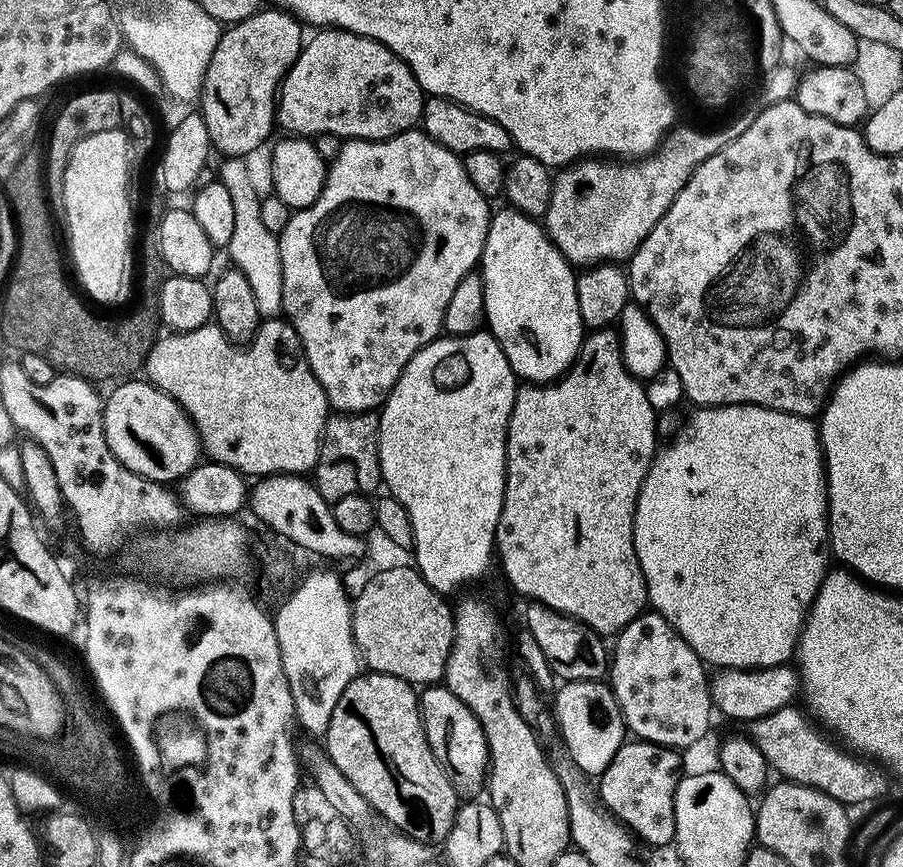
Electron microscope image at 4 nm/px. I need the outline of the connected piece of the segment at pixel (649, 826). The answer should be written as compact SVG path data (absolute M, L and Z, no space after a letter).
M632 738L620 747L610 766L606 766L606 770L598 777L599 803L628 832L635 834L641 841L644 839L652 850L671 845L676 839L674 798L685 771L680 756L677 749Z

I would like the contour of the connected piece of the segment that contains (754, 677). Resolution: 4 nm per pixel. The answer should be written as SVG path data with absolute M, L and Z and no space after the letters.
M779 664L776 668L725 668L715 675L710 680L712 703L715 711L728 720L751 722L766 718L774 710L789 707L802 688L799 671L788 664Z

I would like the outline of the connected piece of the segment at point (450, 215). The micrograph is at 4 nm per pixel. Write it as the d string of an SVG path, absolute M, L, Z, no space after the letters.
M409 130L389 140L345 139L341 143L338 154L327 165L322 194L318 194L310 206L295 209L290 222L286 222L286 230L282 230L278 237L282 258L282 312L302 342L310 370L314 370L314 378L318 378L324 388L329 409L337 413L376 412L388 399L410 358L441 335L446 306L450 306L454 289L480 263L490 219L488 204L489 197L478 194L474 182L466 178L463 159L431 140L422 130Z

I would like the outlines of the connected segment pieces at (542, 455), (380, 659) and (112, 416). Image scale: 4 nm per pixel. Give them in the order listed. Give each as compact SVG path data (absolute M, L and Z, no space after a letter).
M528 404L528 416L520 412L520 416L511 413L508 419L508 459L504 462L504 501L502 502L502 514L498 518L496 527L495 555L500 560L500 568L508 579L508 584L520 596L529 596L529 601L544 604L562 615L579 620L586 627L595 630L601 638L615 637L628 624L640 618L649 607L648 587L646 578L642 574L642 566L638 562L638 554L634 550L634 514L636 503L642 482L650 470L652 460L657 452L636 452L636 444L628 444L620 432L616 432L616 426L612 426L612 432L604 432L600 424L592 424L592 420L556 420L556 424L532 424L532 404Z
M400 564L397 568L384 568L377 576L372 576L364 585L360 588L360 593L355 593L352 600L352 637L356 643L357 653L365 665L371 671L381 672L382 674L390 674L391 676L397 676L403 680L407 680L409 684L413 686L436 686L443 681L444 671L448 665L448 655L452 653L452 640L456 636L456 622L454 619L454 608L450 603L447 604L445 597L432 589L427 582L425 582L423 576L415 567Z
M128 378L104 400L103 430L111 453L128 470L150 481L172 484L202 460L200 434L188 415L172 398L147 379Z

